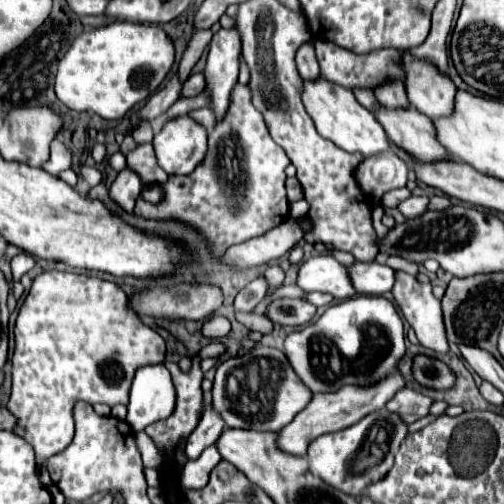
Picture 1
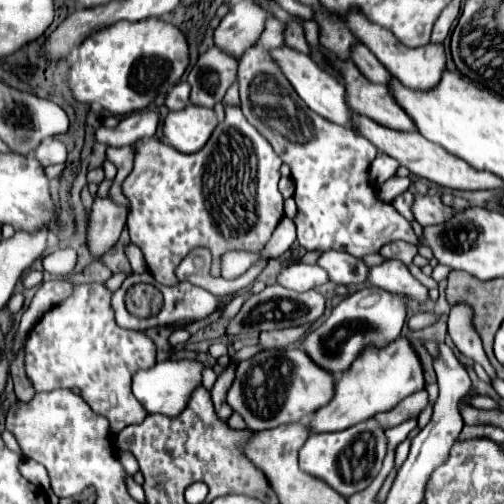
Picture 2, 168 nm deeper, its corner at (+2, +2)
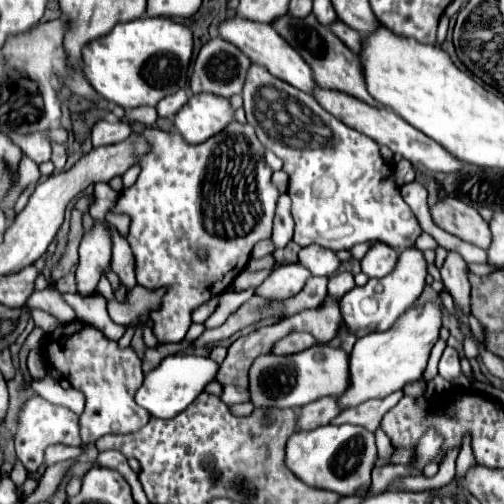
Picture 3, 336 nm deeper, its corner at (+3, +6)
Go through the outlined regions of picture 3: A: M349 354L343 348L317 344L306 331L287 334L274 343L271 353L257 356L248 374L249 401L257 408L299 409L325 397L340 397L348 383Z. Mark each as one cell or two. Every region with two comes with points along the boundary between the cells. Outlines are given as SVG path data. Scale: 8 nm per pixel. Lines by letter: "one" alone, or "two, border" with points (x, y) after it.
A: two, border (316, 344), (285, 355), (271, 353)

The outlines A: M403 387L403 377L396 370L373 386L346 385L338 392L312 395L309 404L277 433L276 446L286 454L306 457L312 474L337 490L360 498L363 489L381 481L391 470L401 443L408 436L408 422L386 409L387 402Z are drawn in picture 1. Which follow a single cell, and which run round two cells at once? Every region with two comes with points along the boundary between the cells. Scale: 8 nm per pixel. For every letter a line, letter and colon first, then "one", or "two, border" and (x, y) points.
A: two, border (385, 409), (377, 409), (342, 429), (319, 435), (308, 446), (306, 456)

